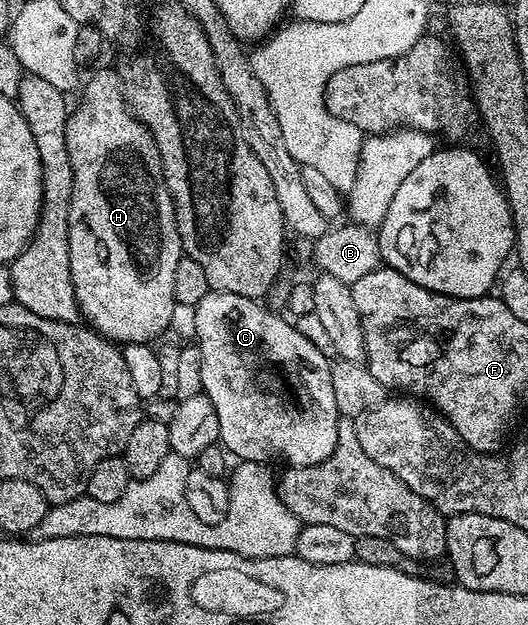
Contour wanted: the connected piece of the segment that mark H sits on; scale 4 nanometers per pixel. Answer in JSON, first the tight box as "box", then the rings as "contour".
{"box":[65,68,185,345],"contour":[[[103,68],[88,78],[87,85],[83,88],[83,101],[76,108],[74,105],[73,111],[68,115],[65,126],[65,146],[69,150],[69,162],[73,166],[73,192],[67,219],[69,224],[69,266],[71,267],[73,290],[79,303],[82,319],[99,335],[106,337],[116,345],[151,344],[162,332],[166,333],[170,329],[171,311],[175,305],[174,274],[177,272],[179,260],[185,253],[175,221],[175,207],[163,177],[163,163],[159,157],[157,146],[153,142],[153,134],[128,110],[123,97],[123,81],[119,79],[118,71],[110,72],[109,69]]]}

